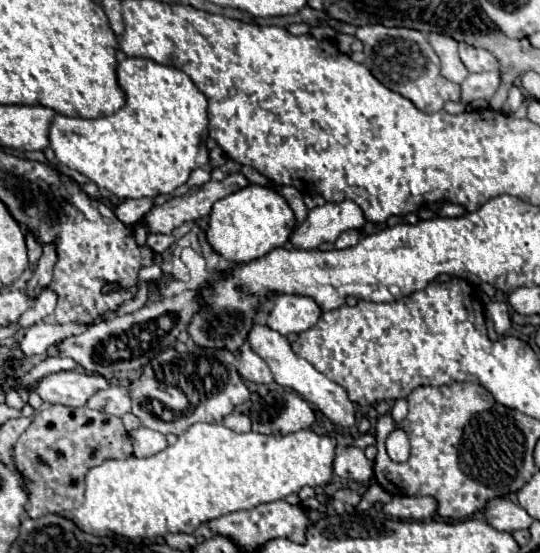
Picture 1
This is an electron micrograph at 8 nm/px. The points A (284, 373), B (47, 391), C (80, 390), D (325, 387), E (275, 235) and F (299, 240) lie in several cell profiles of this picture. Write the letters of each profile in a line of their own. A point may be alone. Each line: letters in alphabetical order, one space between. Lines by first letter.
A D
B C
E
F

